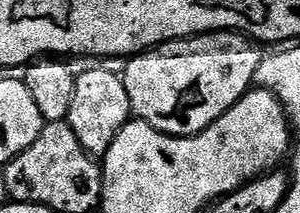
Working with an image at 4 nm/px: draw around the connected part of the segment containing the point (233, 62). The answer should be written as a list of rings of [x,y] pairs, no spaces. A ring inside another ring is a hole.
[[[218,32],[215,34],[199,34],[196,38],[179,38],[176,42],[162,42],[161,45],[153,47],[152,50],[132,55],[129,58],[127,70],[123,75],[125,87],[127,88],[127,100],[131,100],[131,108],[133,109],[132,117],[151,124],[151,128],[155,128],[164,134],[169,134],[172,138],[190,138],[192,134],[202,134],[208,126],[215,124],[215,120],[219,120],[219,116],[226,114],[244,94],[249,93],[251,87],[256,83],[257,69],[262,57],[262,47],[256,41],[236,32]]]

